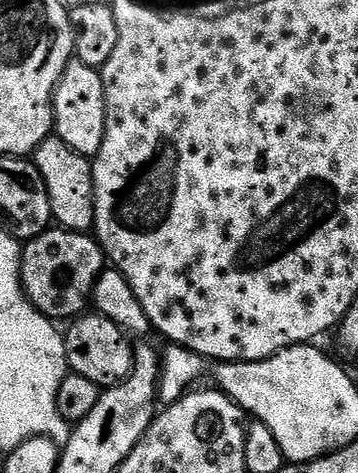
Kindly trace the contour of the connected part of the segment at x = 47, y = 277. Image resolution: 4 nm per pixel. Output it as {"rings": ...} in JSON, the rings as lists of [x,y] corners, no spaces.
{"rings":[[[50,228],[42,236],[23,243],[20,255],[20,282],[29,300],[53,320],[75,319],[89,309],[101,272],[106,268],[106,255],[91,233]]]}

